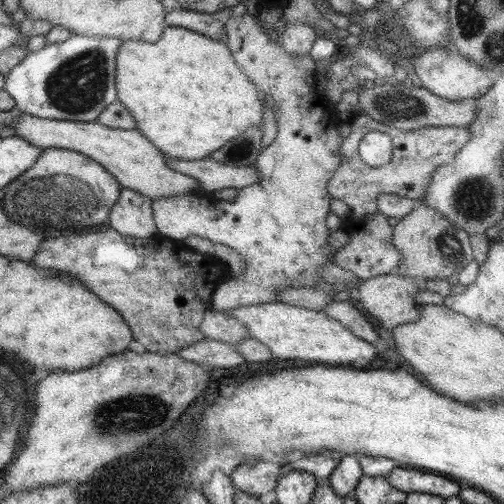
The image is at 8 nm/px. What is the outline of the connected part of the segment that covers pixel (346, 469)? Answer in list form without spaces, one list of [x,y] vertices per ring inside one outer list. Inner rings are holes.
[[[344,454],[326,481],[335,494],[349,496],[363,475],[357,456]]]

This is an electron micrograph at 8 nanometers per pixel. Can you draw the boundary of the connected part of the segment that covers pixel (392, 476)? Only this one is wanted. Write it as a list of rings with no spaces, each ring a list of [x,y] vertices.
[[[397,466],[385,476],[394,489],[406,493],[429,493],[444,499],[458,496],[459,486],[455,480],[419,469]]]

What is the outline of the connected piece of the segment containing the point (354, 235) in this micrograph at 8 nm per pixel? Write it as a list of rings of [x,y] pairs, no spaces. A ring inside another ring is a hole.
[[[357,107],[350,118],[349,135],[343,137],[339,143],[340,162],[329,182],[326,182],[326,193],[345,202],[351,212],[341,226],[343,231],[349,234],[349,240],[345,246],[333,253],[333,262],[364,281],[391,273],[391,270],[399,266],[400,260],[399,251],[392,243],[393,229],[387,223],[388,218],[382,216],[377,208],[377,195],[392,193],[420,201],[426,194],[435,170],[452,162],[456,152],[467,142],[467,138],[471,138],[471,133],[467,127],[454,126],[428,126],[404,131],[373,121],[371,117],[363,114],[361,107]],[[369,131],[383,132],[391,137],[390,162],[377,169],[366,166],[358,154],[358,142]]]

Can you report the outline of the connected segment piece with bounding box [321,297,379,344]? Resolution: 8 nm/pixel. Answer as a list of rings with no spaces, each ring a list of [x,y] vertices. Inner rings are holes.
[[[343,297],[337,298],[337,300],[327,304],[327,306],[323,306],[321,311],[323,311],[323,314],[331,317],[331,319],[335,319],[346,329],[349,329],[355,336],[365,340],[365,342],[377,344],[375,340],[379,336],[375,328],[373,328],[373,324],[361,314],[359,309],[355,308]]]

